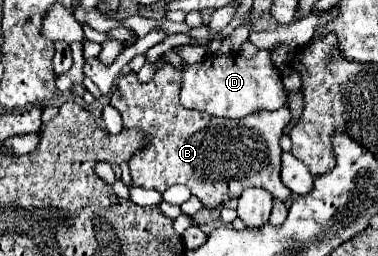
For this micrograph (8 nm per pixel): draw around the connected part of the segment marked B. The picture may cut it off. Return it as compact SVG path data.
M166 63L156 71L152 81L140 83L138 75L130 71L124 77L120 77L116 89L112 91L110 103L120 111L124 129L136 129L146 135L146 145L138 149L128 161L134 185L140 185L144 189L156 189L162 193L170 185L182 183L182 185L188 185L192 189L192 195L196 195L204 203L204 207L210 207L210 209L220 205L226 199L240 197L246 185L262 187L270 191L274 199L286 201L290 195L290 189L280 179L282 149L278 141L280 141L280 135L284 133L284 127L290 121L288 107L280 107L278 111L256 111L254 115L248 115L244 119L224 119L224 117L214 117L202 111L192 111L182 107L180 87L182 87L182 67L174 67L172 63Z

